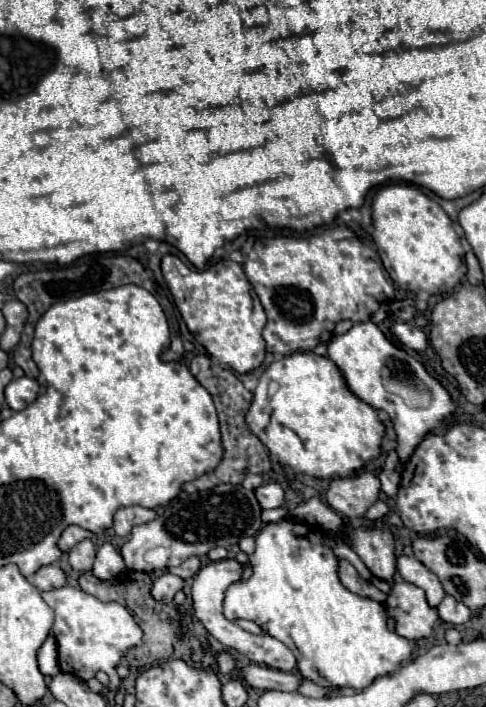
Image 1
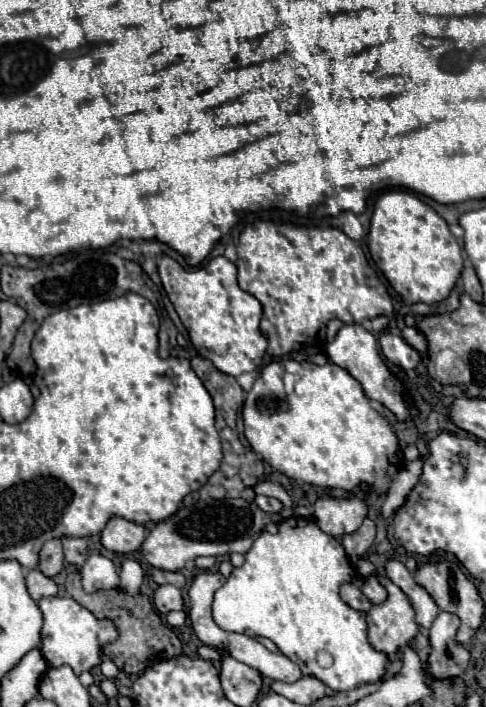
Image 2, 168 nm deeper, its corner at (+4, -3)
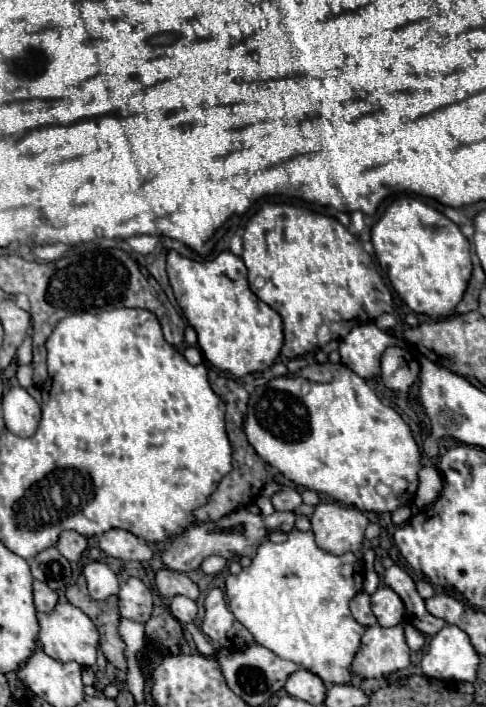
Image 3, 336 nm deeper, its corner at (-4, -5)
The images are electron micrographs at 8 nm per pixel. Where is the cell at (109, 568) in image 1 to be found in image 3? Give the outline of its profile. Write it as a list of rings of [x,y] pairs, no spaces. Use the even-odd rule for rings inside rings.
[[[90,561],[82,573],[86,577],[90,597],[94,599],[106,599],[110,595],[116,595],[120,589],[118,575],[102,561]]]

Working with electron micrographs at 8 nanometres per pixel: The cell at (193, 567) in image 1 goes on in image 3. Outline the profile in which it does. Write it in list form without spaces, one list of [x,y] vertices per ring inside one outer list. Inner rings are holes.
[[[160,569],[160,571],[156,571],[156,579],[154,581],[156,581],[156,589],[164,597],[168,597],[168,599],[172,599],[176,595],[184,595],[184,597],[196,601],[198,595],[200,595],[198,585],[188,575],[172,571],[172,569]]]

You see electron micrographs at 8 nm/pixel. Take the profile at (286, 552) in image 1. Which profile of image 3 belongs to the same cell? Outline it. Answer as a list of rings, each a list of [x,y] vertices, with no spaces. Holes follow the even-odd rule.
[[[294,529],[288,533],[288,539],[284,543],[264,541],[258,547],[258,553],[252,559],[250,567],[242,569],[238,575],[226,577],[224,593],[230,611],[252,633],[256,645],[270,649],[282,659],[302,665],[302,669],[318,675],[324,683],[352,683],[350,663],[354,659],[354,653],[358,651],[364,627],[354,621],[348,605],[350,599],[360,593],[362,583],[363,575],[356,571],[356,557],[352,553],[346,553],[342,557],[330,555],[316,545],[312,531],[302,533]]]

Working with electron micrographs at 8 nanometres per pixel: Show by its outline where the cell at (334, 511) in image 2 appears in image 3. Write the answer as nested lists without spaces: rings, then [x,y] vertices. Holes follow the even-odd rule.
[[[320,503],[310,523],[316,545],[332,555],[356,553],[362,549],[364,529],[368,527],[368,519],[362,511],[340,503]]]

